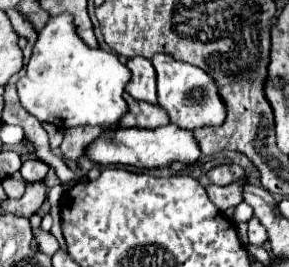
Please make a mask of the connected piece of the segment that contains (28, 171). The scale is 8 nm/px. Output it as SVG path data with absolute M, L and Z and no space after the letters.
M30 159L30 161L24 161L22 163L22 169L20 169L20 175L24 177L26 183L34 183L34 181L44 181L48 173L48 167L38 161L38 159Z

